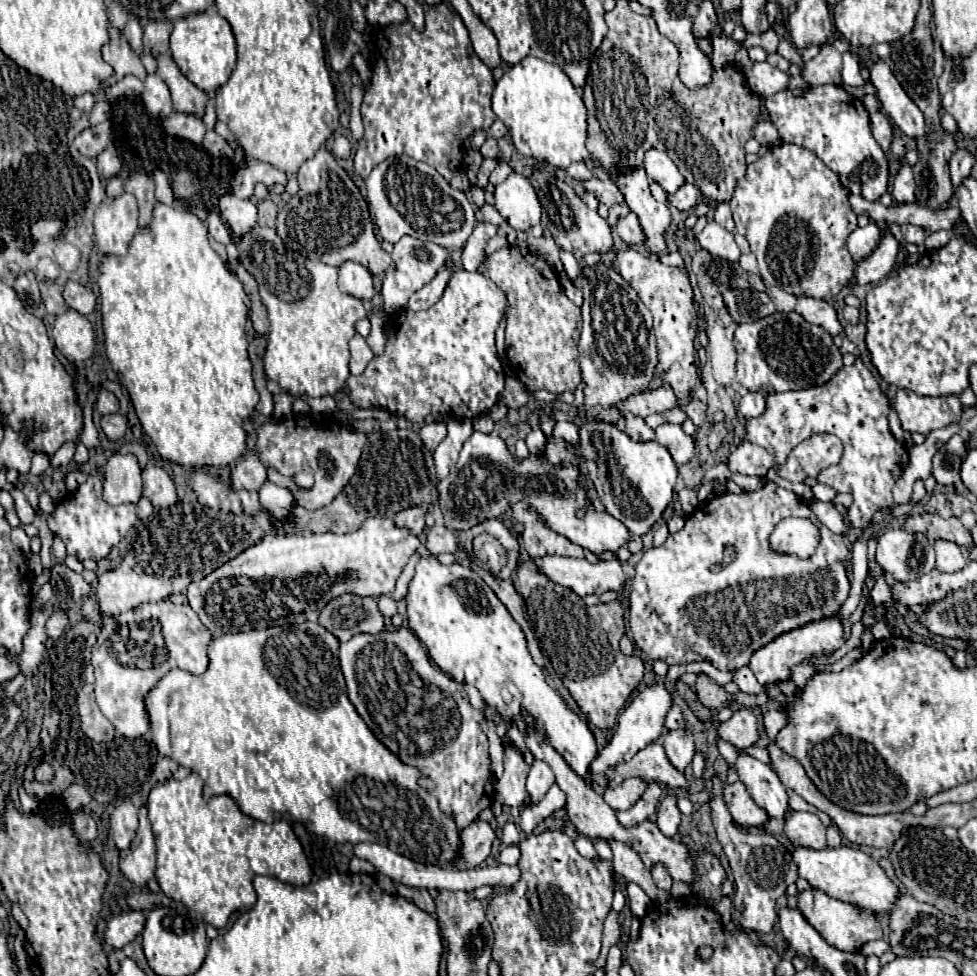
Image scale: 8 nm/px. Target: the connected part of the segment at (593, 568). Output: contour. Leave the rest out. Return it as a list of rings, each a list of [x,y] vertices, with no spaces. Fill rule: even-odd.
[[[544,556],[536,560],[538,568],[556,584],[574,590],[578,596],[604,594],[608,590],[618,592],[626,580],[620,562],[600,560],[596,564],[584,558],[564,558],[564,556]]]

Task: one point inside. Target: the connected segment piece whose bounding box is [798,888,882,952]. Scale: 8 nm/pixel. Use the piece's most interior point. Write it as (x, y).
(847, 927)

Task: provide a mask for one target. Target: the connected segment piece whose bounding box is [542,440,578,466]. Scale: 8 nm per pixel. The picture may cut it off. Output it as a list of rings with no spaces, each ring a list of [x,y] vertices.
[[[552,440],[552,442],[546,442],[546,450],[544,450],[544,458],[550,462],[550,464],[560,464],[562,460],[568,460],[572,462],[574,466],[578,466],[578,462],[574,460],[574,456],[568,452],[566,448],[568,444],[564,440]]]

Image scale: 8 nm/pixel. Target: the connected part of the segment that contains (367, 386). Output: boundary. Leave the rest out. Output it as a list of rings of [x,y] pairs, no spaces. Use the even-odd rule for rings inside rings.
[[[456,270],[444,296],[428,310],[402,310],[386,328],[384,354],[374,356],[360,376],[348,378],[350,400],[358,408],[382,408],[410,422],[424,422],[430,414],[446,414],[456,420],[474,420],[492,410],[504,390],[504,372],[498,360],[494,332],[502,320],[506,294],[480,272]]]

